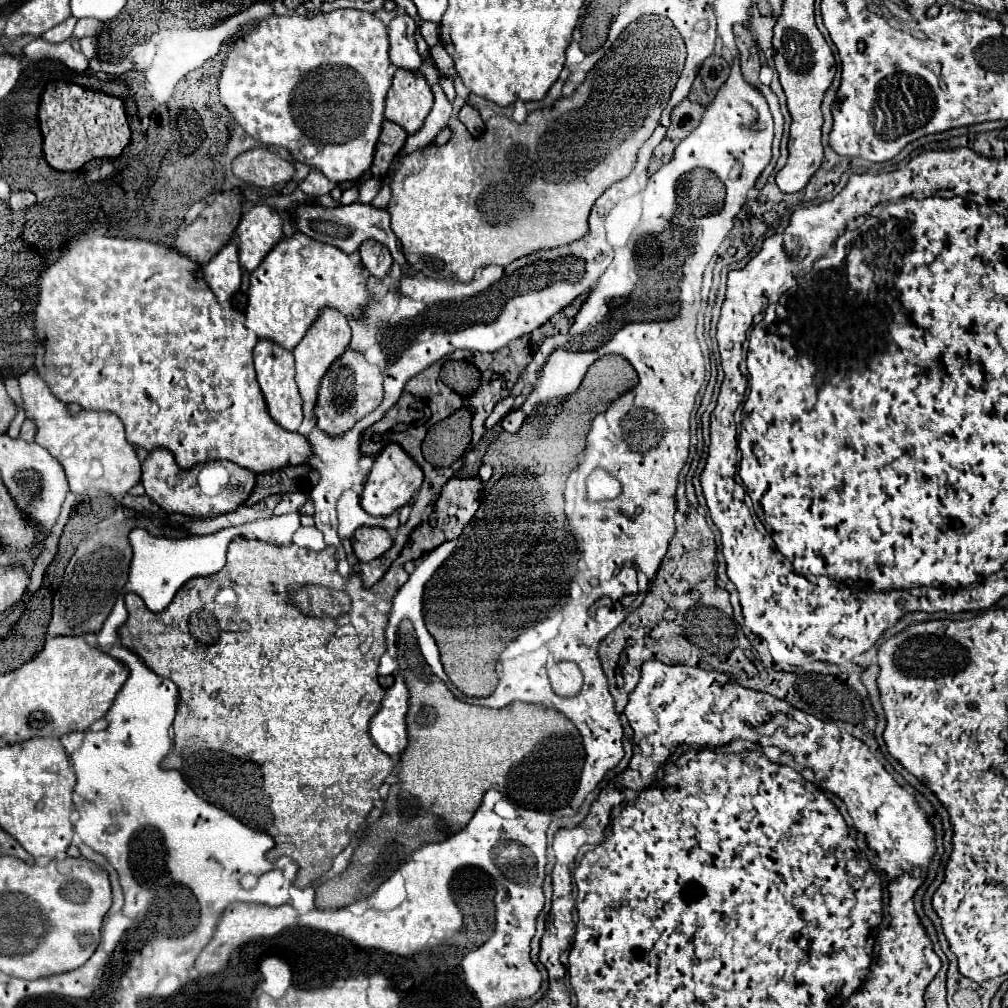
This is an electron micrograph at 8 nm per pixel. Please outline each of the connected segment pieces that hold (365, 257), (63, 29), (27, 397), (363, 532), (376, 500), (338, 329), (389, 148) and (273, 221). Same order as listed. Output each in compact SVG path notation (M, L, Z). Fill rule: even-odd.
M363 242L359 246L359 254L361 254L363 266L369 270L371 276L383 278L391 270L393 258L389 256L389 250L383 244L379 244L379 242Z
M71 16L71 18L69 18L69 20L65 20L63 24L57 24L55 28L47 30L41 38L43 38L43 40L47 40L47 42L51 42L51 44L61 44L61 42L65 42L65 40L71 36L73 28L75 28L75 18Z
M29 368L19 376L21 400L29 420L33 420L37 434L35 442L41 444L65 470L71 492L85 494L89 490L101 490L107 494L127 494L141 480L141 462L131 444L127 444L125 428L119 416L113 412L81 410L69 414L67 404L51 396L45 380Z
M363 526L353 536L353 550L361 562L371 562L393 546L393 538L385 528Z
M389 444L375 458L375 464L365 482L365 490L361 494L361 506L371 516L389 516L401 506L411 502L415 492L421 488L421 482L423 482L423 470L419 468L419 464L399 444Z
M325 308L323 314L315 320L315 324L309 328L309 332L303 336L303 340L295 346L293 350L293 356L295 356L295 366L297 366L297 386L299 386L299 392L303 396L303 412L305 412L305 418L315 418L315 400L317 400L317 390L319 390L319 384L323 380L323 376L327 374L329 366L347 350L351 342L351 328L349 328L349 322L347 318L343 318L341 312L335 312L333 308Z
M383 120L381 136L379 136L379 142L377 142L377 148L375 148L375 160L373 160L373 166L371 166L371 174L377 180L385 178L393 158L399 154L405 140L407 140L407 132L401 126L397 126L395 122Z
M259 204L241 216L235 230L239 246L239 264L245 270L255 270L265 254L283 238L283 220L277 210Z

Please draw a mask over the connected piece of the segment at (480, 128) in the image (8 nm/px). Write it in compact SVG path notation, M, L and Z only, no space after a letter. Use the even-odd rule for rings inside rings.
M465 104L459 110L459 120L467 126L467 130L471 132L471 136L475 136L475 138L479 138L485 132L485 124L483 124L483 120L479 116L479 110L473 108L473 106L469 106L469 104Z

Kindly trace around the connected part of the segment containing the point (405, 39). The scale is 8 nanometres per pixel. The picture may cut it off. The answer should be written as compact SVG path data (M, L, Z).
M409 14L395 16L387 26L389 32L389 60L393 66L419 72L423 60L415 44L415 20Z

